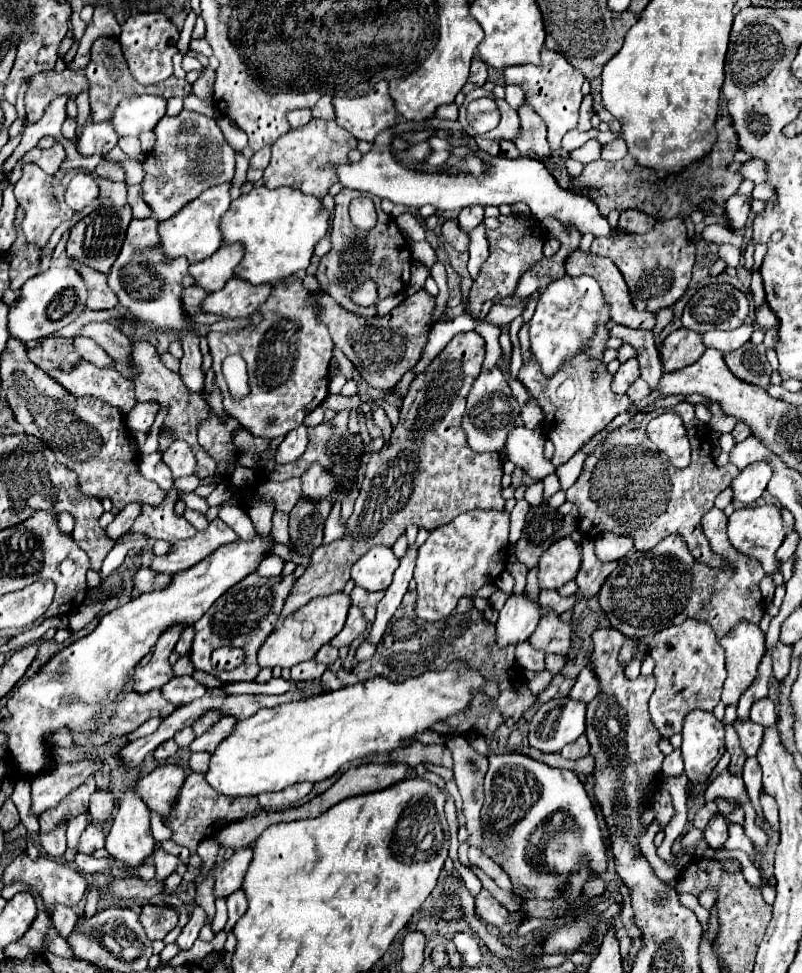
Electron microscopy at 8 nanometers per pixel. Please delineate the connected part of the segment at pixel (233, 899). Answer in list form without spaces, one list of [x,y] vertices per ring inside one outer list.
[[[237,891],[233,895],[229,895],[227,899],[227,907],[229,907],[229,921],[225,925],[225,933],[231,933],[237,919],[247,911],[247,899],[245,899],[245,893],[243,891]]]

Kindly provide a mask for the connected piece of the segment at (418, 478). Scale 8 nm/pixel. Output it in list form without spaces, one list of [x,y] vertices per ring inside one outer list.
[[[477,331],[457,333],[447,343],[447,347],[435,357],[435,361],[429,365],[429,369],[413,379],[409,393],[403,397],[401,421],[393,429],[391,443],[387,447],[383,447],[379,453],[373,453],[365,467],[365,477],[361,481],[361,493],[359,493],[359,497],[355,501],[355,509],[347,521],[349,535],[339,541],[333,541],[329,545],[321,545],[313,551],[313,563],[305,571],[305,575],[297,579],[293,593],[285,601],[279,623],[285,619],[285,615],[307,605],[311,599],[343,591],[345,583],[351,577],[353,563],[359,561],[375,545],[391,547],[397,541],[397,537],[401,533],[405,533],[405,527],[409,523],[415,523],[415,525],[431,531],[439,525],[453,521],[457,515],[471,511],[471,509],[501,511],[505,507],[505,499],[501,497],[503,461],[501,461],[499,453],[475,453],[473,449],[469,449],[467,437],[461,427],[465,401],[467,401],[467,395],[471,391],[475,377],[481,371],[483,357],[485,357],[485,341]]]

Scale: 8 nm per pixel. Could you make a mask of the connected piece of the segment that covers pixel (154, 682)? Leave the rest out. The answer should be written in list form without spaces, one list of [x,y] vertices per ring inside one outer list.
[[[181,625],[171,627],[167,633],[163,633],[153,649],[153,657],[147,665],[137,665],[135,673],[133,673],[133,691],[135,693],[147,693],[155,687],[163,687],[165,683],[169,683],[175,675],[173,675],[173,667],[169,663],[169,655],[179,639],[179,635],[183,633]]]

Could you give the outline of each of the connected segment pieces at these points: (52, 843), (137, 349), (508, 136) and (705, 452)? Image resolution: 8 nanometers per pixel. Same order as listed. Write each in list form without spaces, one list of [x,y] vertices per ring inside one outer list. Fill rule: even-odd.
[[[59,823],[51,833],[39,833],[41,845],[49,857],[60,857],[65,853],[65,829],[67,823]]]
[[[137,341],[133,343],[133,359],[139,365],[141,373],[137,379],[133,379],[135,383],[135,393],[137,393],[137,401],[159,401],[159,409],[167,409],[167,419],[163,421],[161,429],[171,429],[173,431],[173,439],[181,439],[187,441],[189,447],[195,453],[197,459],[197,467],[195,467],[195,475],[199,479],[205,479],[209,475],[215,473],[215,461],[201,449],[201,445],[197,443],[197,423],[201,419],[207,417],[209,413],[209,403],[205,401],[205,397],[201,393],[187,393],[183,387],[183,381],[179,377],[179,373],[169,371],[161,361],[159,361],[159,353],[155,351],[153,345],[149,345],[147,341]]]
[[[495,99],[499,111],[501,111],[501,121],[495,129],[491,129],[489,133],[481,135],[485,139],[505,139],[505,141],[515,141],[521,135],[521,123],[519,123],[519,115],[515,109],[511,109],[507,105],[505,99]]]
[[[685,401],[663,411],[633,415],[627,425],[609,431],[607,439],[587,455],[577,483],[567,489],[567,501],[579,509],[577,527],[589,539],[595,539],[607,531],[631,537],[635,549],[639,551],[649,551],[667,535],[677,533],[687,541],[691,555],[699,563],[715,565],[715,569],[729,569],[733,567],[729,561],[723,561],[723,557],[715,557],[715,553],[711,553],[709,541],[701,529],[701,517],[713,509],[715,497],[729,487],[729,483],[739,475],[739,469],[731,463],[725,467],[715,465],[711,457],[713,445],[709,429],[699,419],[695,429],[695,409],[691,403]],[[663,411],[679,413],[685,423],[693,447],[691,463],[685,469],[675,469],[665,455],[657,455],[657,447],[645,433],[647,423]]]

